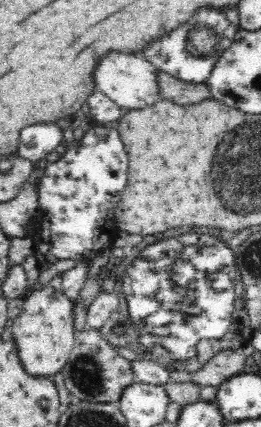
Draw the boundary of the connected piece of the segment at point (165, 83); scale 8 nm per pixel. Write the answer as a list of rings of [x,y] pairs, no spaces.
[[[158,71],[158,85],[160,85],[161,98],[170,99],[176,104],[196,104],[213,98],[206,84],[180,81],[162,71]]]

